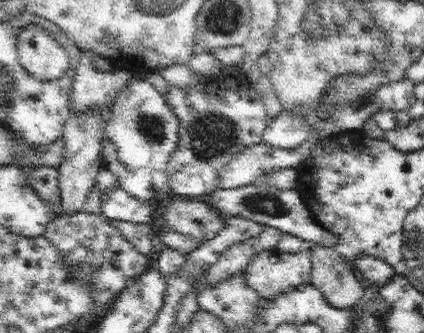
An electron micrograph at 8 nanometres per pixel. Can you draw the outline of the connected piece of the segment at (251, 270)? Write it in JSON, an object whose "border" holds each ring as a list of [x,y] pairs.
{"border":[[[311,245],[299,253],[287,253],[278,247],[257,253],[243,269],[247,284],[262,299],[271,300],[311,284]]]}

